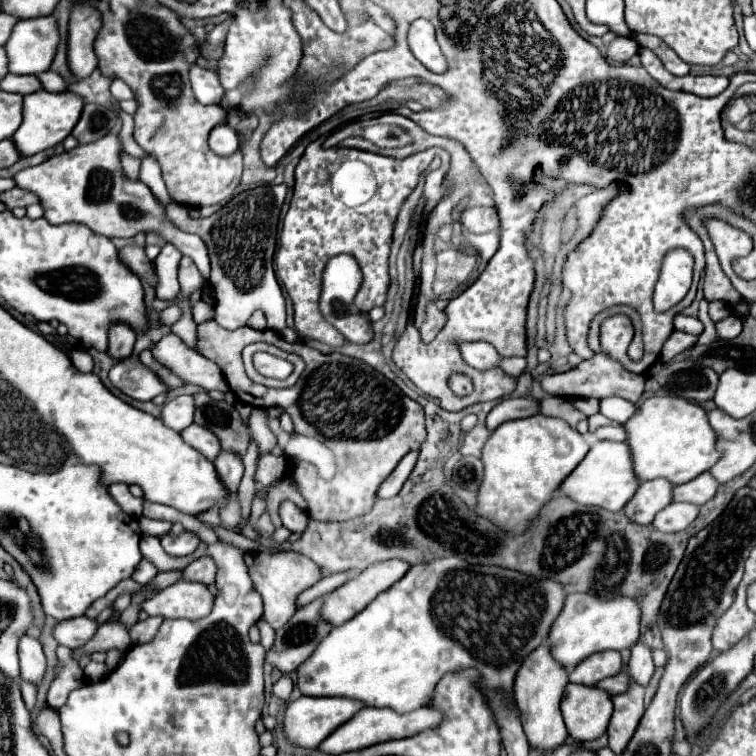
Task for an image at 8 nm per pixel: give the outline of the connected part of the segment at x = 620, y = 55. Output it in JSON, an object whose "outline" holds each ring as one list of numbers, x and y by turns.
{"outline":[[614,38,610,44,608,44,608,50,606,50,606,56,612,60,612,62,626,62,630,60,636,52,638,52,638,42,634,38]]}

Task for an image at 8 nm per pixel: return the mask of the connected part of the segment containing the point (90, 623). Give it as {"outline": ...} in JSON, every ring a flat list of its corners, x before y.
{"outline":[[80,616,80,618,70,618,70,620,56,622,56,626,52,628,52,636,62,646,78,648,78,646,84,646,94,636,96,628,98,626,96,626,94,620,90,620,86,616]]}

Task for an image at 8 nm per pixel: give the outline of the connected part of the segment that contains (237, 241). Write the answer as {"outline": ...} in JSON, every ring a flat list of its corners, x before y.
{"outline":[[286,184,256,186,252,190,236,194,224,208,208,218,191,218,186,207,174,202,166,206,166,214,173,224,180,230,198,234,208,246,208,282,214,288,214,320,226,330,244,326,256,310,262,310,266,314,270,330,280,332,286,328,286,300,272,270,278,216,286,192]]}

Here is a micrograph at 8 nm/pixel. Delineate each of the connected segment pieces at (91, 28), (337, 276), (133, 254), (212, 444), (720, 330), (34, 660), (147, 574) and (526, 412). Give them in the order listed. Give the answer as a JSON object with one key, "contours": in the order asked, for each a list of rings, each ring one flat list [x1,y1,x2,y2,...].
{"contours":[[[92,2,74,4,68,22,68,66,70,72,84,80,98,64,92,42,100,26,100,14]],[[334,256,328,260,326,268,324,268,324,276,322,276,322,294,320,294,320,312,322,316,338,330,344,334,344,338,348,342,356,342,356,344,366,344,372,340,372,326,370,326,370,318,368,314,360,312,354,306,354,296,360,288,362,282,362,274,358,270,358,264,354,262,354,258,350,256]],[[126,246,126,248,120,252,120,258,122,258,122,262,124,262,134,274,138,274,140,278,146,278,152,286,156,286,154,264,146,258,146,254,144,254,142,248,138,248,138,246]],[[190,424,188,428,184,428,180,432,180,436,186,444,190,444,198,452,202,452,208,460,214,460,216,454,220,452,220,442,208,428,202,428,198,424]],[[730,315,716,323,716,331,719,339,731,340,736,338,743,329,741,318]],[[22,636,18,644,18,656,22,680,34,682,38,686,46,670,46,656,42,652,42,644,32,636]],[[142,560,142,562,136,566,136,570,134,570,134,574,132,574,132,580,136,580,138,584,148,584,156,574,158,574,158,570,156,570,148,560]],[[504,398,500,404,496,404,488,416,486,416,486,428,496,430,500,424,508,420,518,420,518,418,528,418,538,412,538,402,534,398]]]}

